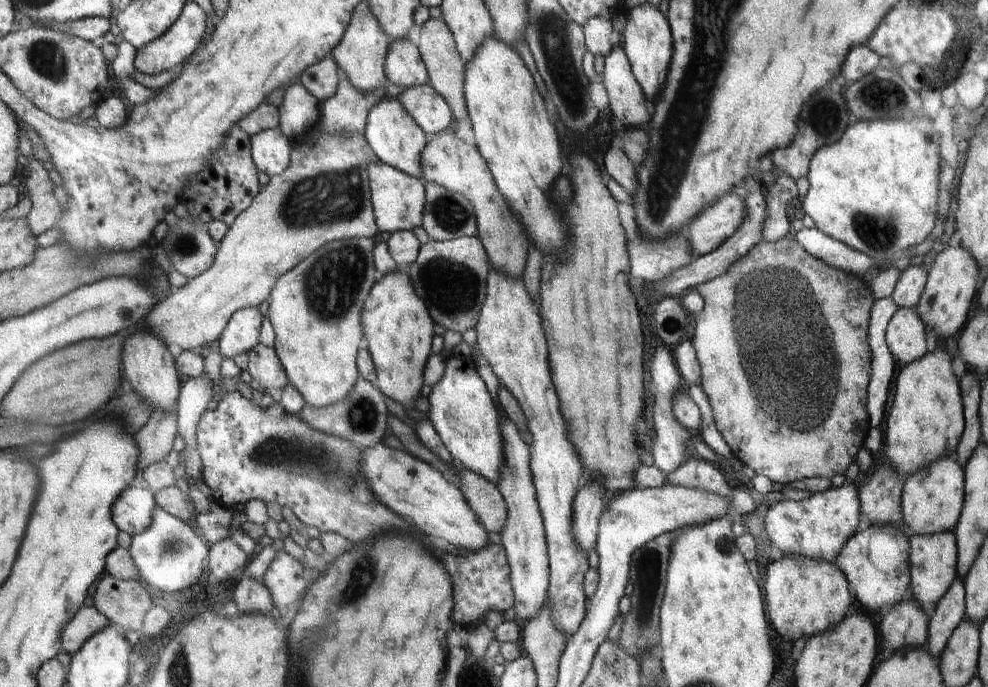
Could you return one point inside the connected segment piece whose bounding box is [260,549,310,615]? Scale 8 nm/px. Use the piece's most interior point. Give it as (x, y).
(286, 578)

